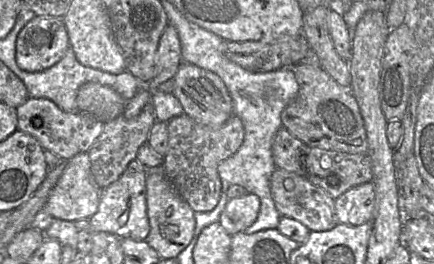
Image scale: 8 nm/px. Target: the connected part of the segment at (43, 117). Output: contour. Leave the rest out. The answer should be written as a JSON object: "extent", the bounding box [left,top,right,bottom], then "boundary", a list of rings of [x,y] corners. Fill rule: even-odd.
{"extent":[16,97,105,161],"boundary":[[[29,97],[24,104],[16,108],[16,114],[18,129],[34,136],[44,150],[52,151],[64,161],[79,153],[88,152],[105,124],[88,113],[65,112],[53,101],[46,98]]]}

